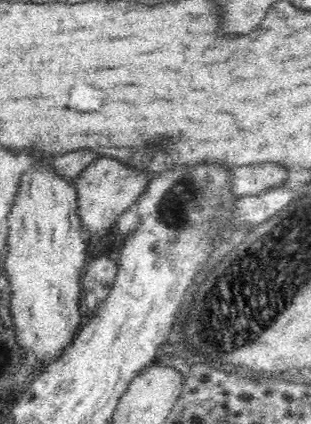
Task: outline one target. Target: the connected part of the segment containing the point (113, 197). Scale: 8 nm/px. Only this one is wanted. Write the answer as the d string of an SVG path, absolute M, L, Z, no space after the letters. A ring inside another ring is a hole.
M96 158L73 180L78 191L78 213L85 233L113 233L119 216L138 202L150 184L146 171L138 171L114 158Z

